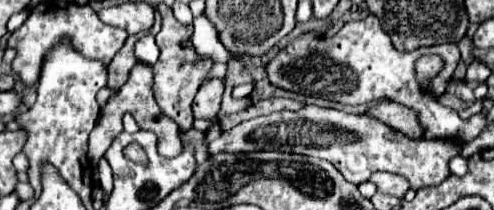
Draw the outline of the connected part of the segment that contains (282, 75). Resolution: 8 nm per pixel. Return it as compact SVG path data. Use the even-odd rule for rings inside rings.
M367 16L365 20L347 22L337 36L327 40L315 34L303 34L295 38L283 52L275 56L275 60L269 62L267 74L271 84L279 88L351 106L369 104L379 98L391 98L413 108L421 124L425 124L431 120L423 120L423 98L431 102L435 94L441 94L447 88L447 80L457 68L457 62L457 44L437 44L429 48L417 48L413 52L399 52L393 48L389 36L381 30L381 22L375 16ZM423 54L439 54L443 58L441 72L429 80L429 92L423 92L419 78L415 78L415 62Z

